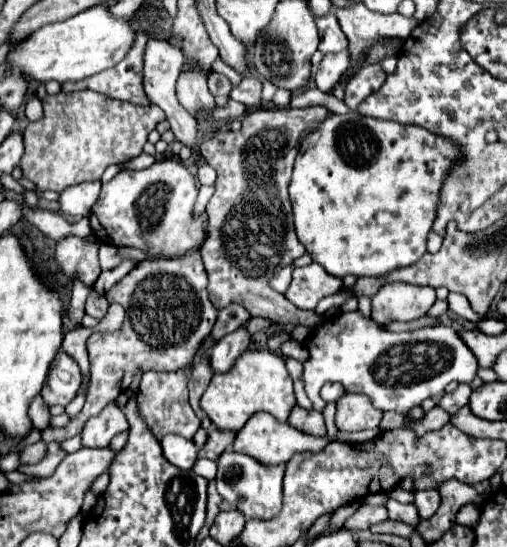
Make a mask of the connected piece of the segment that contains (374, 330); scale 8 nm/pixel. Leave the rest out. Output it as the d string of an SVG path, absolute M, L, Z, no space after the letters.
M346 312L346 314L340 314L338 318L330 320L330 322L322 322L322 324L316 328L316 332L314 332L312 340L308 342L308 352L310 352L310 358L308 358L308 362L304 362L304 382L306 382L306 394L308 394L308 398L312 400L313 409L320 412L322 412L327 404L320 397L320 390L324 382L340 382L340 384L344 386L344 390L346 390L346 392L358 392L358 394L368 396L368 398L370 398L370 402L372 402L372 406L374 406L374 408L378 408L378 410L408 412L410 408L418 406L422 400L426 400L426 398L434 398L434 396L442 394L442 392L444 392L444 388L446 388L452 380L456 380L456 382L472 382L472 380L474 380L474 376L476 376L476 372L478 372L478 362L476 362L476 358L474 358L472 350L466 346L466 342L462 342L462 338L458 338L458 330L454 330L454 328L450 328L450 326L434 326L434 328L426 328L426 342L422 342L422 340L416 340L416 338L414 338L414 330L410 330L410 332L390 332L390 330L384 330L382 326L378 326L374 320L364 318L360 312Z

